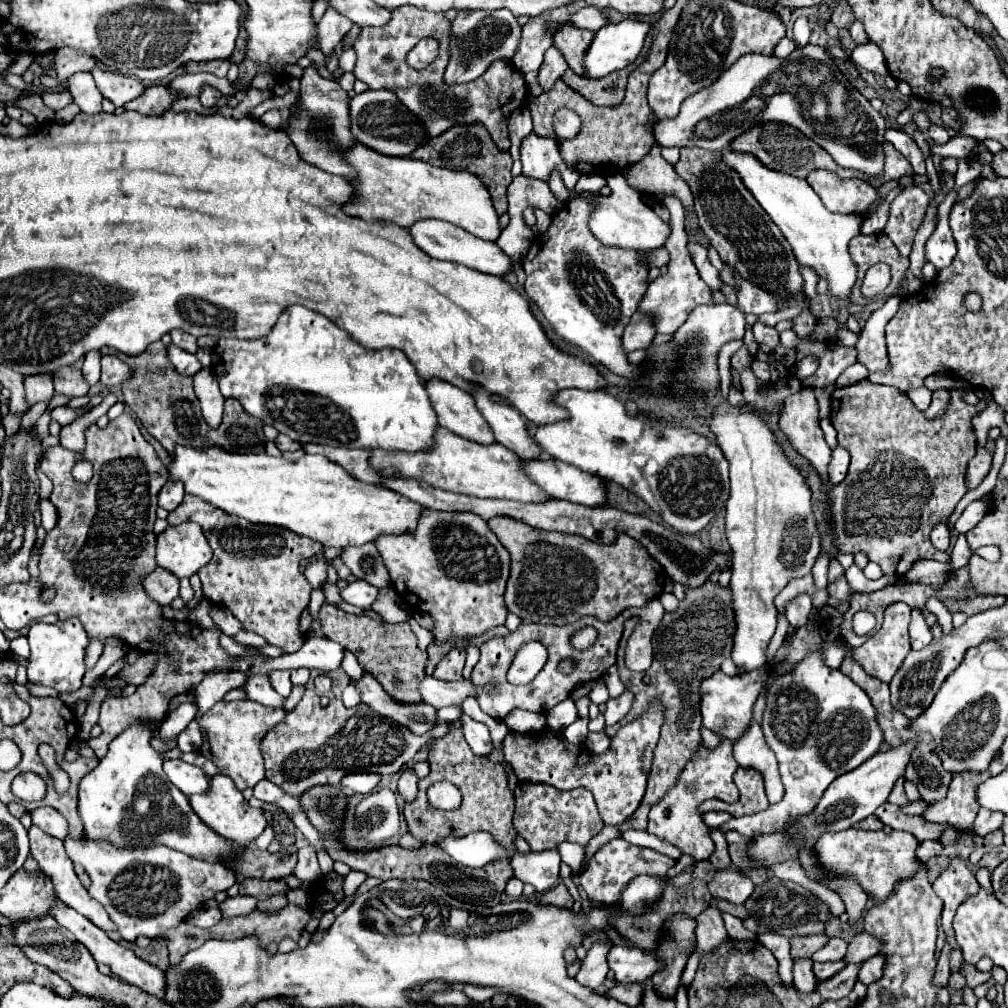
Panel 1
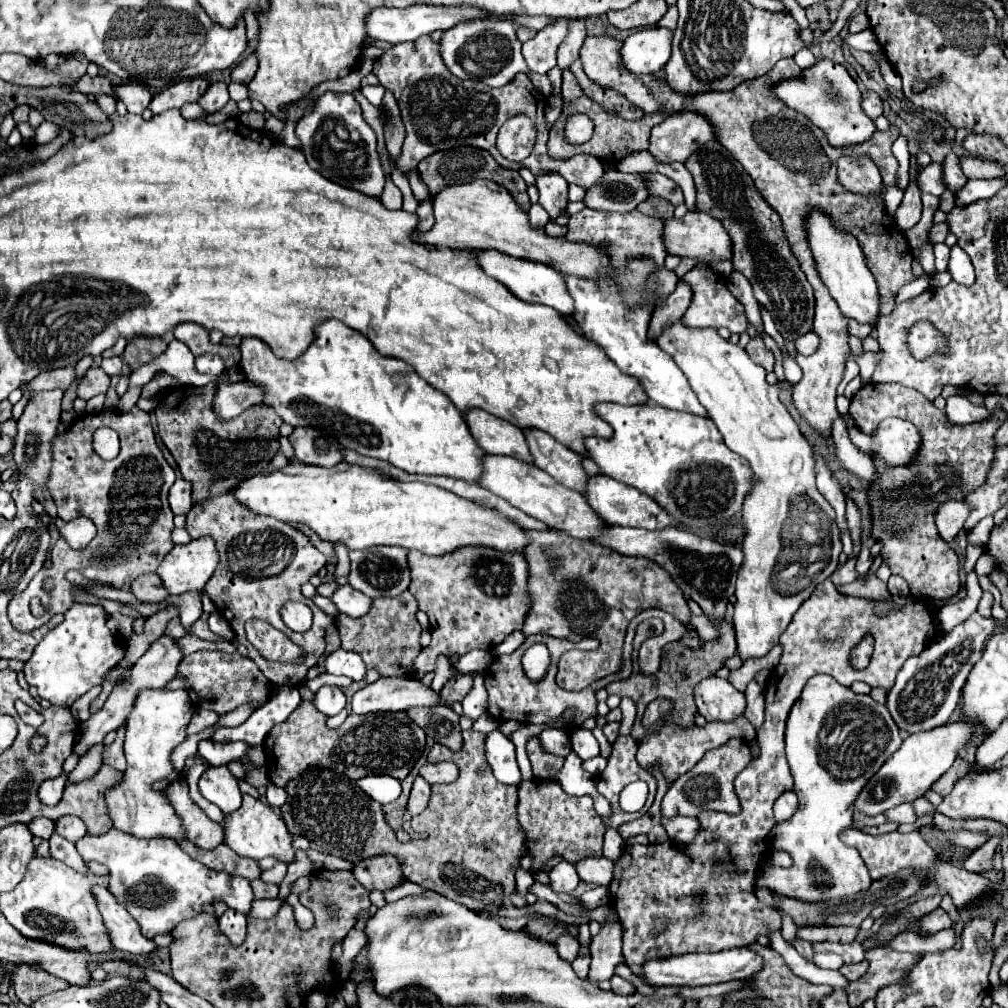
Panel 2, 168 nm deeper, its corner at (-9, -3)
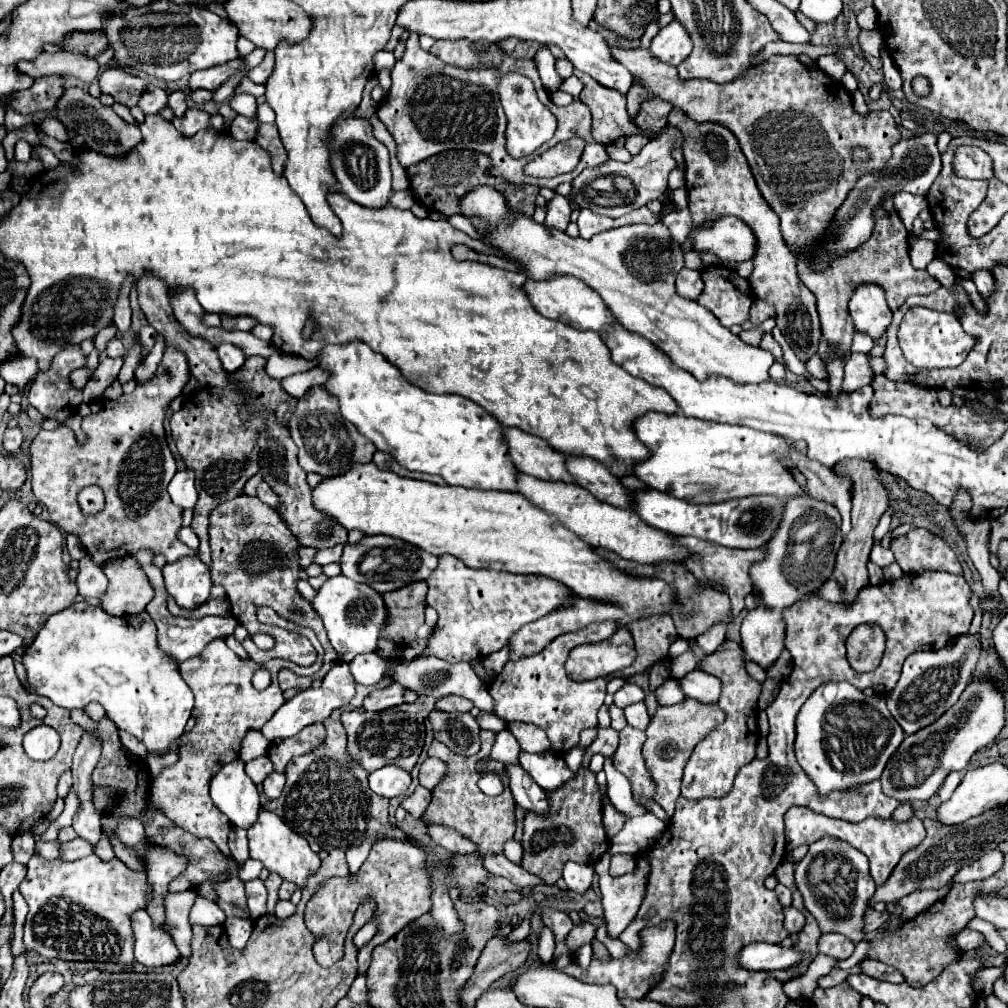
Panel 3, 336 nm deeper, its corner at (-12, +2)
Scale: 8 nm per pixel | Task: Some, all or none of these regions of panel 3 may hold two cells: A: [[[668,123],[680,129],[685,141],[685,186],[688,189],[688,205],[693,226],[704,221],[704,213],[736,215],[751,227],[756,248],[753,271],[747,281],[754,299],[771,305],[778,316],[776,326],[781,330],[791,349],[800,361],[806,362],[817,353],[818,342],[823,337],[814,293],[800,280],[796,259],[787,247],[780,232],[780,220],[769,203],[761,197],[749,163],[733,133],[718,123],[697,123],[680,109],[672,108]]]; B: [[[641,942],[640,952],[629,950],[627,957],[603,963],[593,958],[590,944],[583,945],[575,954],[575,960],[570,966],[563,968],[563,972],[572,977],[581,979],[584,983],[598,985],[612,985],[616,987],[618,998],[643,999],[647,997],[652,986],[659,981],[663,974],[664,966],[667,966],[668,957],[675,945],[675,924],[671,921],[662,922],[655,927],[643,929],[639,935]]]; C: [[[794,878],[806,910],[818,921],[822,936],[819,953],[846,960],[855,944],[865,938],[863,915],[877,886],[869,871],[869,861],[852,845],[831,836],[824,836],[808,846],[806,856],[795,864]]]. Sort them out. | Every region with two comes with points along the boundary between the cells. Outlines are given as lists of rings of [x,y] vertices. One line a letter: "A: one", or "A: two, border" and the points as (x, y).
A: one
B: two, border (592, 957), (586, 969), (583, 969), (575, 959)
C: two, border (823, 934), (834, 931), (843, 934), (855, 943)

